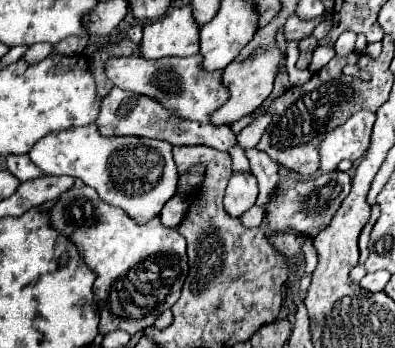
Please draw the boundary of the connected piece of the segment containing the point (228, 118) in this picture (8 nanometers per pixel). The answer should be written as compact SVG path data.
M276 44L258 48L252 56L248 56L242 62L238 62L238 60L230 62L224 68L224 84L230 88L230 100L222 108L216 110L216 114L212 116L212 124L216 124L216 126L232 124L232 122L240 120L242 116L254 112L264 102L264 98L272 92L276 74L284 62L286 62L286 54Z

